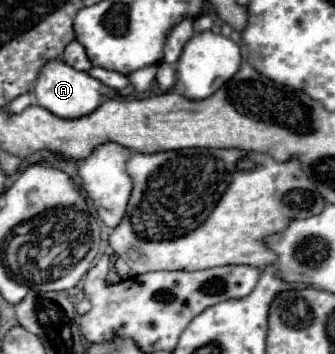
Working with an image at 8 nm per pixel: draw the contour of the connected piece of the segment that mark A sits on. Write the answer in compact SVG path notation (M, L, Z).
M63 60L45 62L37 74L34 87L33 92L37 96L39 105L31 106L43 106L49 112L57 114L59 118L81 118L85 114L91 114L99 106L99 98L101 98L101 94L99 94L101 82L97 82L97 78L89 76L87 72L79 72L79 70L71 68Z

